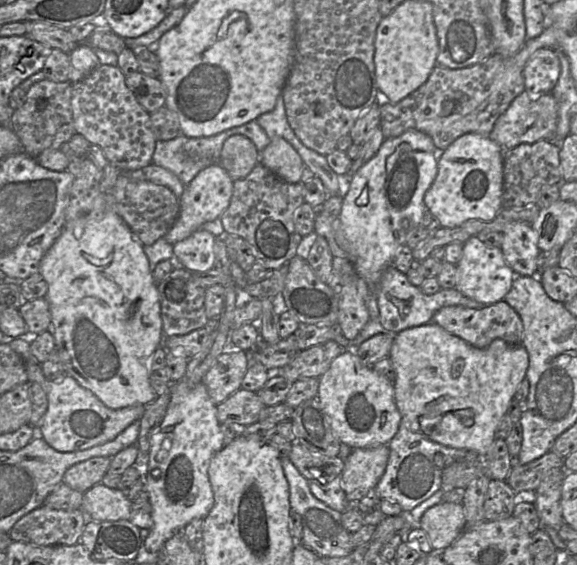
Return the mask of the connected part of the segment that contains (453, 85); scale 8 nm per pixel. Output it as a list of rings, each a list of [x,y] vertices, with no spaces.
[[[547,25],[538,37],[527,39],[522,48],[512,56],[493,53],[483,62],[462,69],[449,69],[436,65],[426,82],[417,90],[396,104],[387,103],[380,106],[379,127],[385,139],[400,136],[405,131],[413,129],[429,135],[435,147],[444,151],[464,134],[477,133],[488,136],[498,118],[508,109],[512,101],[525,91],[524,67],[531,55],[540,48],[560,49],[553,26]]]

